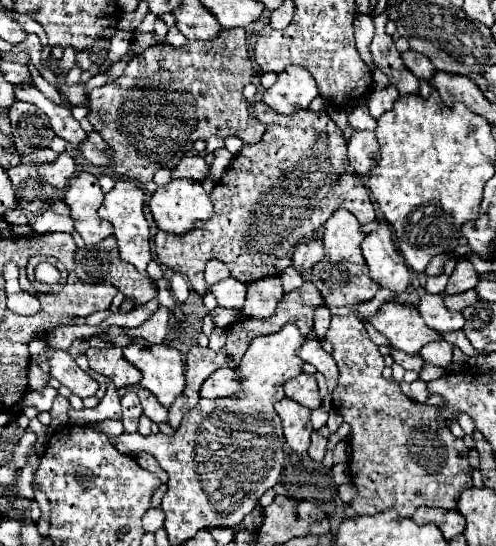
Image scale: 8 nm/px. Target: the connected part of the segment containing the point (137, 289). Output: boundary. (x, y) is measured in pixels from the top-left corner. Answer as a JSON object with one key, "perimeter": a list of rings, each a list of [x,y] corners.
{"perimeter":[[[106,237],[104,241],[100,241],[100,243],[94,245],[94,247],[76,249],[74,261],[76,261],[74,273],[76,273],[76,277],[78,277],[82,283],[110,283],[110,285],[118,287],[118,291],[122,291],[122,295],[124,295],[126,299],[130,299],[134,307],[138,307],[138,305],[142,305],[142,303],[148,303],[152,297],[156,297],[156,289],[152,287],[150,279],[148,279],[146,275],[138,273],[138,271],[134,269],[134,265],[120,261],[120,257],[118,257],[118,247],[116,247],[116,239],[114,239],[114,237]]]}

